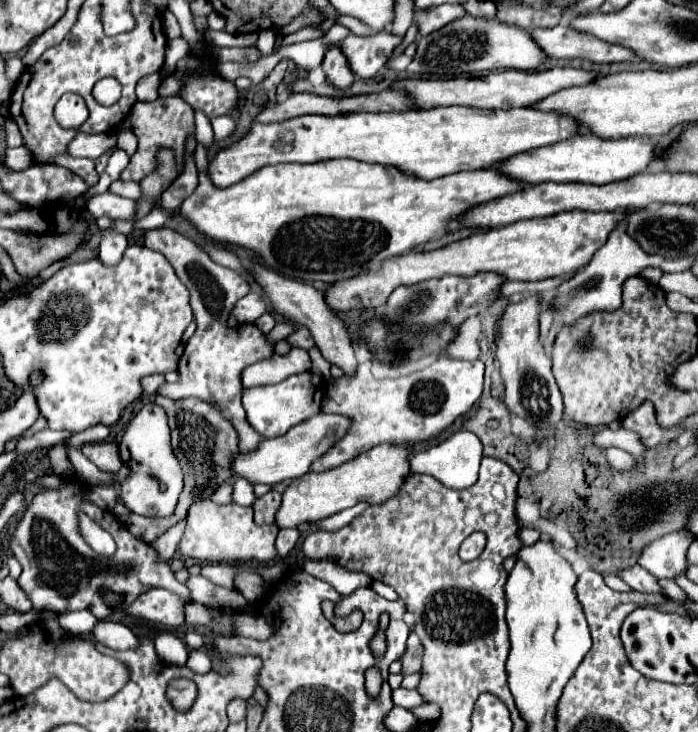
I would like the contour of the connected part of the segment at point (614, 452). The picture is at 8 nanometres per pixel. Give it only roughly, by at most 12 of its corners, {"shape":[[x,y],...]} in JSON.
{"shape":[[608,448],[608,462],[618,470],[630,470],[634,456]]}

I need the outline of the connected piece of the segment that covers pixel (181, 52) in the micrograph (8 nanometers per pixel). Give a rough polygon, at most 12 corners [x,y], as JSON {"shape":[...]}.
{"shape":[[182,37],[168,41],[163,69],[174,73],[190,47]]}

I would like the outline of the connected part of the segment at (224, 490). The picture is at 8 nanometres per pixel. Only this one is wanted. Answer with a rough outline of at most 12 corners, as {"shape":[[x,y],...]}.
{"shape":[[222,484],[210,496],[212,502],[230,504],[232,484]]}

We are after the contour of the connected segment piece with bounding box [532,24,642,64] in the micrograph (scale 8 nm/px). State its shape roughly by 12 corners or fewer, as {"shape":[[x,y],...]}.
{"shape":[[562,24],[536,28],[548,58],[594,64],[642,62],[624,46]]}

